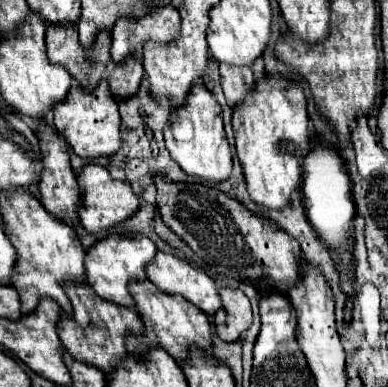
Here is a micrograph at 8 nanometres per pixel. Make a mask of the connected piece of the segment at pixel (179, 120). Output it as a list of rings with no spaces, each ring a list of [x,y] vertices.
[[[197,80],[191,88],[191,96],[183,104],[183,108],[175,110],[165,128],[165,144],[171,158],[181,166],[187,176],[195,176],[209,182],[223,182],[231,176],[233,160],[231,150],[223,132],[223,116],[221,106],[213,98],[213,94]]]

